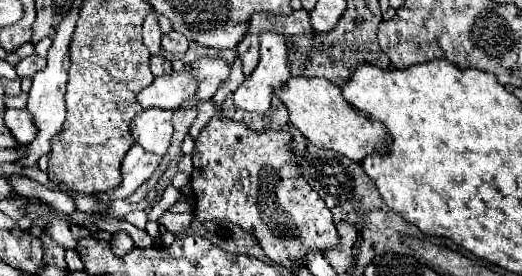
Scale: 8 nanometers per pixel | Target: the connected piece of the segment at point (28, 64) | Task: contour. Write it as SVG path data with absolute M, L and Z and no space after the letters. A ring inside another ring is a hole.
M27 56L27 58L23 58L19 64L17 64L17 76L19 78L33 78L37 72L41 72L43 68L45 68L45 64L47 64L47 60L45 58L41 58L41 56Z

